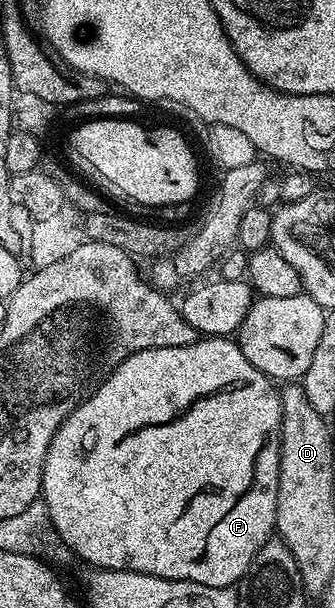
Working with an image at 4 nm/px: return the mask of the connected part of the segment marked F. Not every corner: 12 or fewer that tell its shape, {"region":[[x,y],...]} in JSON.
{"region":[[229,336],[135,352],[43,464],[98,570],[236,587],[281,395]]}

